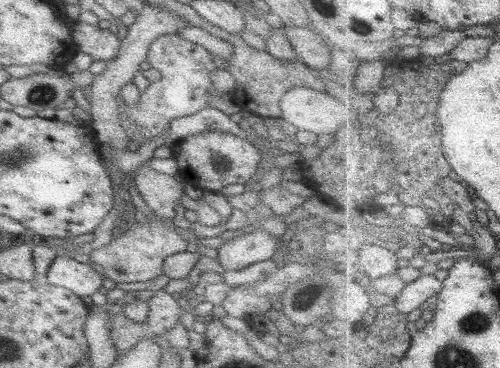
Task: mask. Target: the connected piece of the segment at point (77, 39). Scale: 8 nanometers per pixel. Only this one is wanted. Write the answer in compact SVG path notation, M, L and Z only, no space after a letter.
M75 21L71 35L77 52L88 54L95 61L107 62L118 56L121 41L110 29Z

